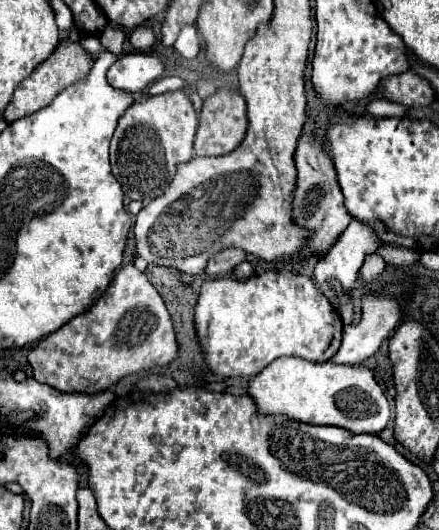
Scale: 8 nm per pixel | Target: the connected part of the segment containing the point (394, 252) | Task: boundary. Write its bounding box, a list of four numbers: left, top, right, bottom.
[377,245,419,267]

